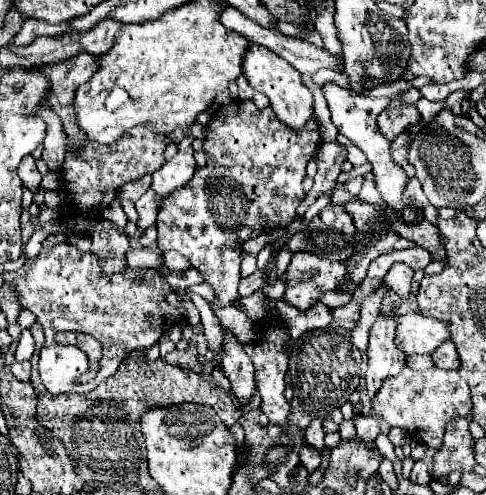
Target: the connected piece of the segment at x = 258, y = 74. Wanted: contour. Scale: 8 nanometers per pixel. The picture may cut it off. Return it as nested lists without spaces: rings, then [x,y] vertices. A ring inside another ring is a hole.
[[[250,46],[250,50],[244,56],[242,68],[244,68],[244,76],[250,82],[250,86],[268,96],[276,118],[280,118],[280,122],[284,122],[290,130],[300,132],[312,120],[312,116],[314,116],[312,90],[302,84],[300,72],[292,70],[292,66],[288,66],[288,62],[284,62],[284,58],[280,58],[278,54],[272,54],[272,50],[268,50],[264,46]]]

